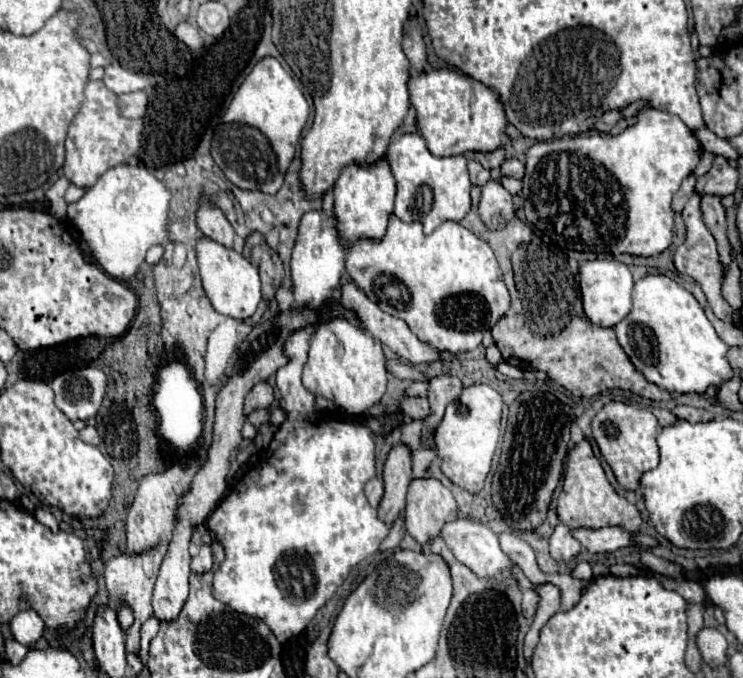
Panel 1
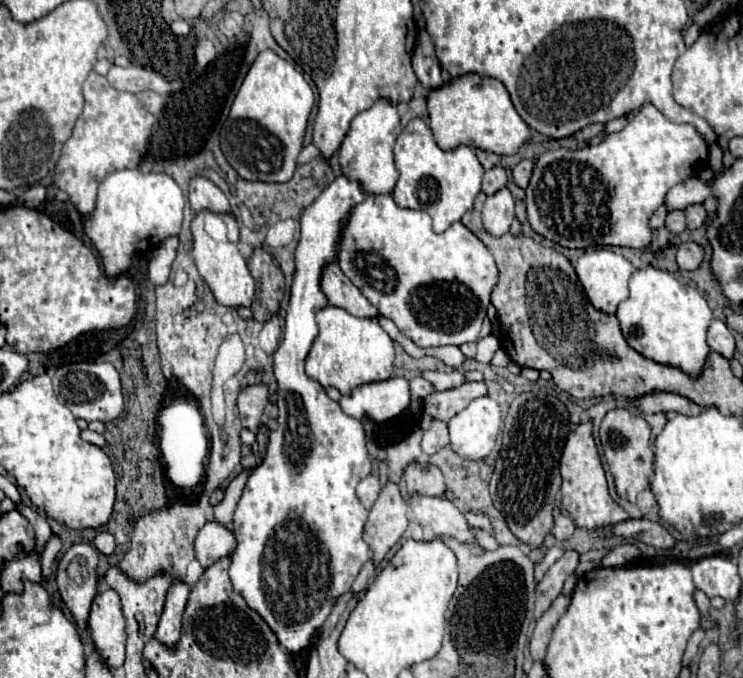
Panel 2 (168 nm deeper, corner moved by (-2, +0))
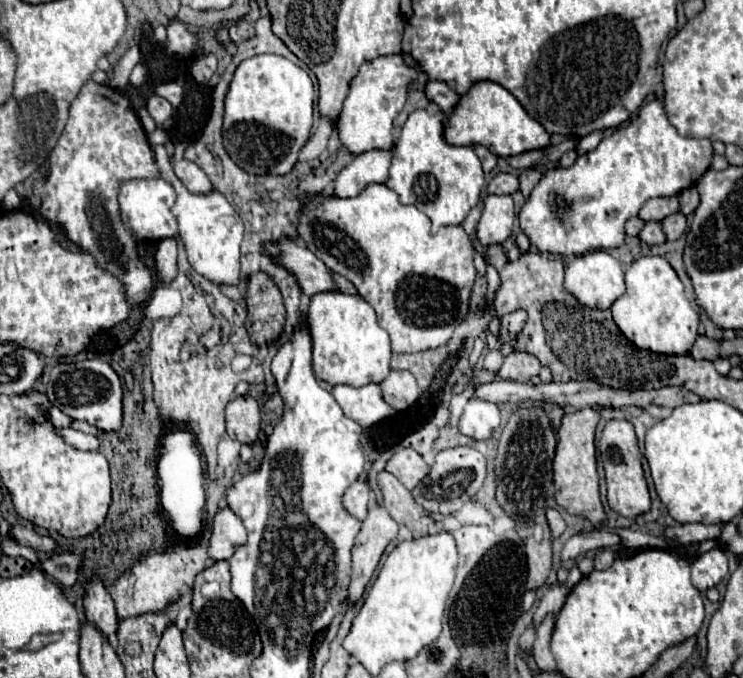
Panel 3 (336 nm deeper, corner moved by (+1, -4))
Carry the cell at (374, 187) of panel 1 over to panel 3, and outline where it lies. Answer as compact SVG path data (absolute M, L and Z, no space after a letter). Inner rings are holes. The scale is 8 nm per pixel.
M387 55L365 61L351 79L349 93L339 113L341 143L353 153L371 151L373 147L393 147L393 119L403 109L409 95L409 85L417 79L415 67L409 67L401 55Z

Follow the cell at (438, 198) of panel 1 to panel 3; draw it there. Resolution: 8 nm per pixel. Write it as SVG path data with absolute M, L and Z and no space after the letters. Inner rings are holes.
M417 109L409 115L401 137L395 141L395 155L385 183L401 197L401 203L415 205L431 219L433 233L445 225L461 225L467 213L477 205L485 187L481 161L473 147L449 145L443 135L445 121L447 115L443 111L431 113L427 109Z

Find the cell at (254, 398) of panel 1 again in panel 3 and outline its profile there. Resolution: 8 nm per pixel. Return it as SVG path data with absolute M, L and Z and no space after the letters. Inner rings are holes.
M237 397L225 407L225 419L227 419L227 433L231 439L239 443L251 445L259 435L259 423L261 423L261 411L253 397Z

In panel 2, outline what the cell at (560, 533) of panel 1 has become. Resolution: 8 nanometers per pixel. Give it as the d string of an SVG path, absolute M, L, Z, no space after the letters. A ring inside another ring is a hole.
M556 515L556 519L554 519L554 529L552 529L552 535L558 539L558 541L568 541L572 535L574 535L574 523L572 523L572 519L570 517L566 517L566 515Z

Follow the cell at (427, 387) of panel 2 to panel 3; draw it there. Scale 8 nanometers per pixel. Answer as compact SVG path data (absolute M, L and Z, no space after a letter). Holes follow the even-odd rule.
M391 371L385 381L379 383L383 399L391 405L393 411L409 409L421 395L417 381L409 371Z

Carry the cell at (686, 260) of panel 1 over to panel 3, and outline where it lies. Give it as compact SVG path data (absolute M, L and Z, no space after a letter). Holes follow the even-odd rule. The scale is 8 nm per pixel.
M649 221L649 223L645 223L645 227L639 231L637 237L639 237L643 243L647 243L647 245L665 243L665 235L663 235L663 231L661 231L661 227L659 227L657 221Z

